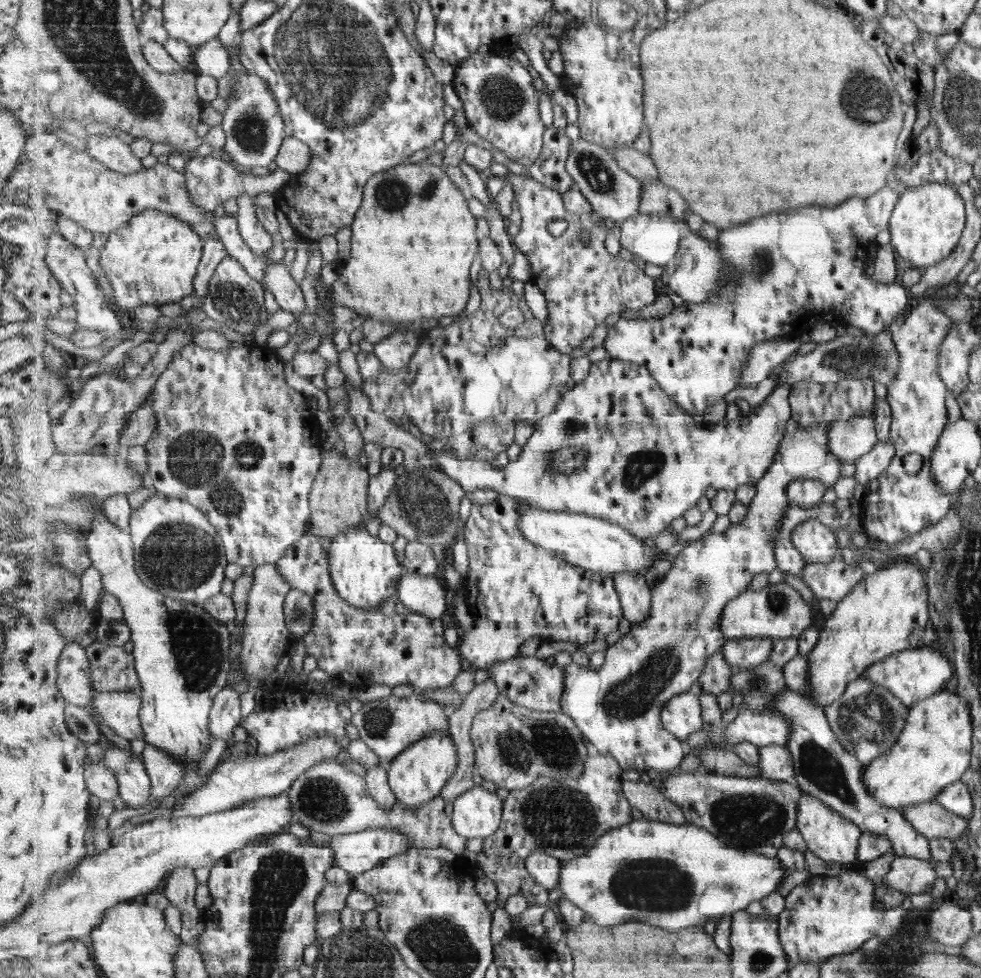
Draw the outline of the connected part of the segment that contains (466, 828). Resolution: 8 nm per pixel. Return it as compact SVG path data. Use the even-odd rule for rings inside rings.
M481 786L459 796L453 803L455 831L465 838L491 837L500 831L505 816L504 802Z

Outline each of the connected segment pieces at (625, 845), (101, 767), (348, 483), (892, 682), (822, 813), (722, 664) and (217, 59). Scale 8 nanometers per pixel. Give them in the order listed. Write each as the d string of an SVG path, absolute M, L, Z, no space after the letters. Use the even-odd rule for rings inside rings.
M646 818L606 832L586 855L561 861L561 884L558 888L561 897L582 908L588 919L602 927L637 921L667 930L673 928L673 932L681 928L705 926L711 921L718 923L722 916L745 911L753 901L779 893L784 876L791 872L779 857L769 858L758 852L737 850L692 823L677 825Z
M102 761L98 764L86 764L85 779L88 790L102 801L113 801L120 797L117 776Z
M340 449L324 453L324 464L320 468L313 492L310 495L312 514L309 531L321 540L330 538L330 542L345 529L363 524L369 516L368 490L371 474L359 461L348 459Z
M926 646L918 649L905 649L889 655L887 659L872 664L860 677L865 677L875 684L886 688L893 696L896 696L906 707L923 700L938 692L945 692L946 689L953 691L954 676L956 671L951 664L933 646Z
M803 792L797 811L797 830L804 836L807 848L819 858L829 862L854 863L858 862L861 828L850 819L844 818L835 809L831 809L823 800Z
M722 648L709 656L705 670L700 676L702 693L713 694L717 697L724 692L732 690L734 670L727 662Z
M220 38L198 47L194 59L200 75L221 78L230 72L230 52Z

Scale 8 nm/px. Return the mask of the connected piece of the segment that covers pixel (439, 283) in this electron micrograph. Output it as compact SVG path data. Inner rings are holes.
M424 160L421 163L404 163L395 168L381 172L372 179L364 188L364 202L357 211L356 219L351 226L351 253L350 258L346 262L339 280L335 281L333 286L333 299L337 305L342 305L348 309L355 311L361 317L376 319L381 323L416 323L425 321L425 319L439 319L441 317L449 317L459 315L465 310L469 296L471 296L471 264L479 252L479 237L477 236L477 220L476 216L471 214L469 210L468 193L455 187L455 184L449 180L449 176L445 174L445 168L427 163Z

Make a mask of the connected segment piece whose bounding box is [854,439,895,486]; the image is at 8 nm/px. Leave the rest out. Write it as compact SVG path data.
M892 440L877 441L873 450L855 461L856 470L854 478L856 484L872 486L879 474L887 468L890 458L894 455L895 449Z

